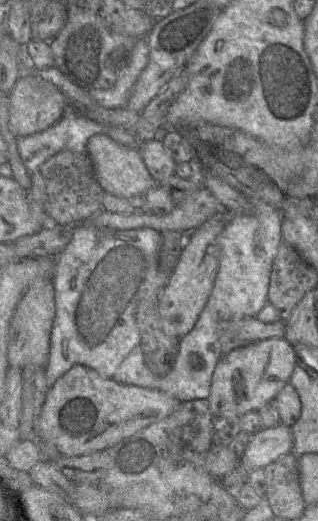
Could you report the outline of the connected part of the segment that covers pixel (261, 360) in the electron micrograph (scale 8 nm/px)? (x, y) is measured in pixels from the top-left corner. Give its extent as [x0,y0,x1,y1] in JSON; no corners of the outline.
[208,337,296,415]

